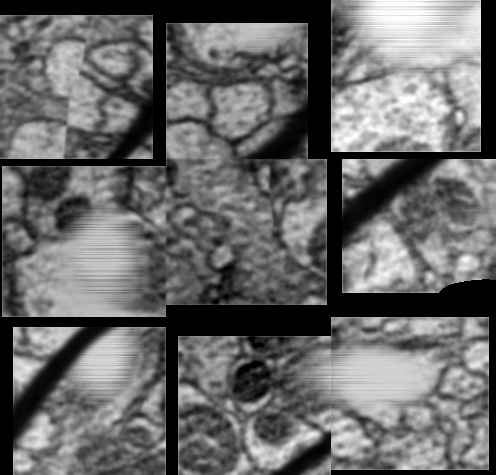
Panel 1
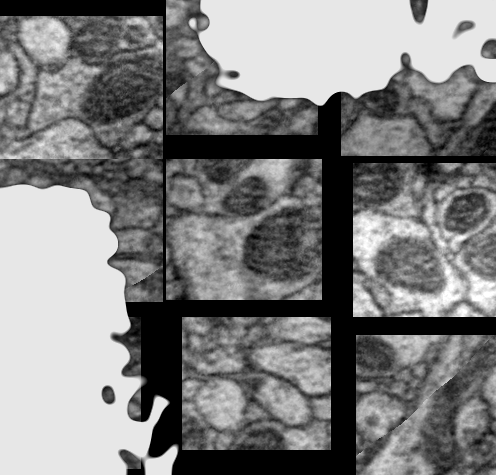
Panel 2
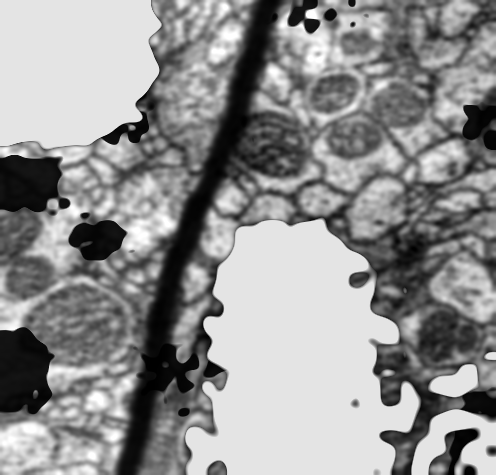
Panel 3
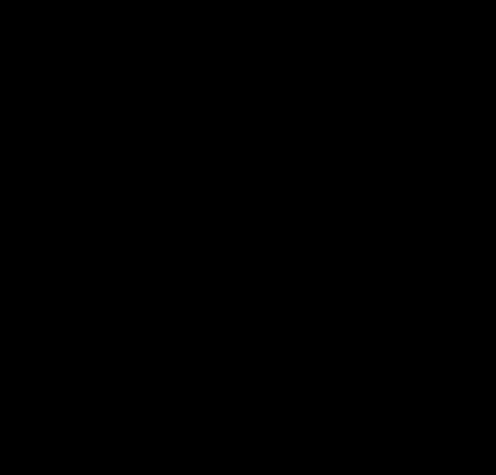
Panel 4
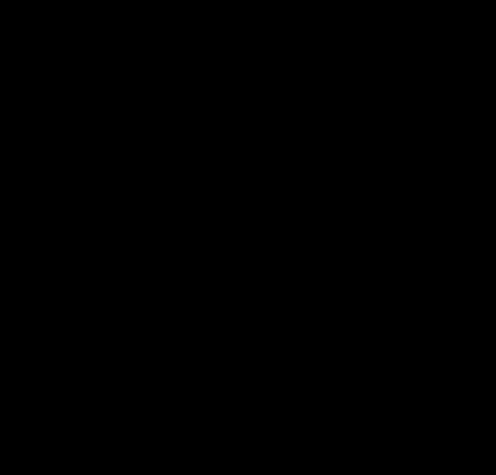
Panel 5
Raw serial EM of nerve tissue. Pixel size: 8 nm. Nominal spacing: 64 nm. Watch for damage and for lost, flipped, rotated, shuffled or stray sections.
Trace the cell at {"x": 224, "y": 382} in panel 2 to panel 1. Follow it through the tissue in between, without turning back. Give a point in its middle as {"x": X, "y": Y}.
{"x": 342, "y": 437}

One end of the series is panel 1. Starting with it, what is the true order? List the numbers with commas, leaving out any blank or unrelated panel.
1, 3, 2

